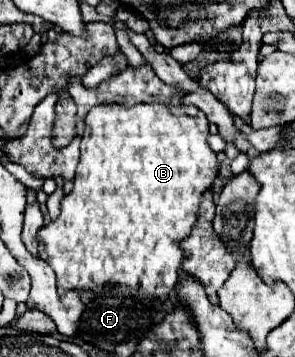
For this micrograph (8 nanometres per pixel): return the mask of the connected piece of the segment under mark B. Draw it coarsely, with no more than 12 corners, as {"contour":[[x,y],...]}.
{"contour":[[196,106],[86,116],[38,232],[64,290],[166,302],[218,176]]}

